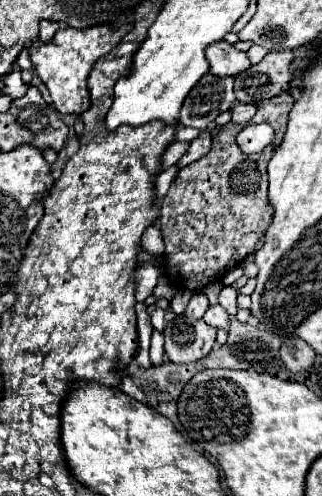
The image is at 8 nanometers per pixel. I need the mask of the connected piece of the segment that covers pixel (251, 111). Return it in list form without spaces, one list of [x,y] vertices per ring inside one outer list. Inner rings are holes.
[[[237,103],[233,109],[231,109],[231,113],[233,113],[233,123],[249,123],[251,119],[253,119],[253,115],[257,113],[257,105],[255,103]]]

